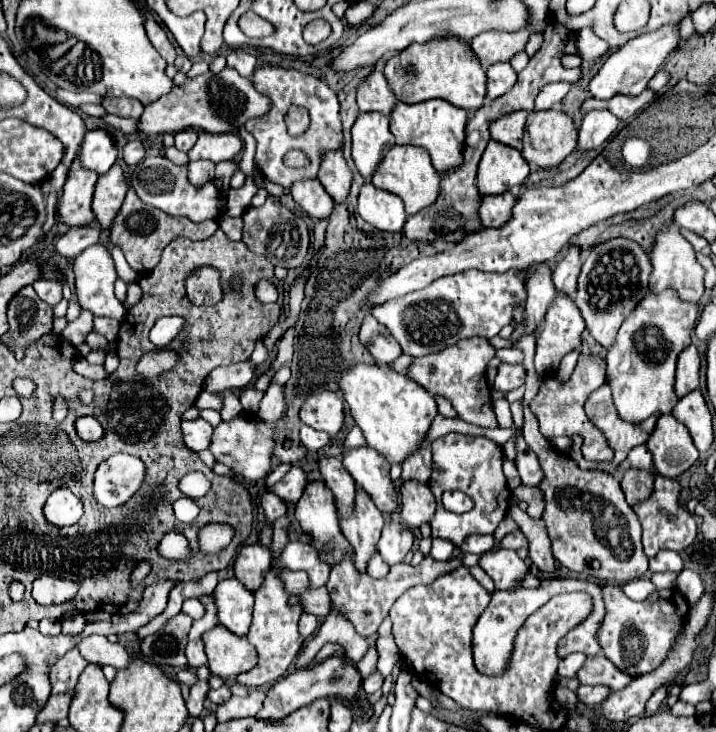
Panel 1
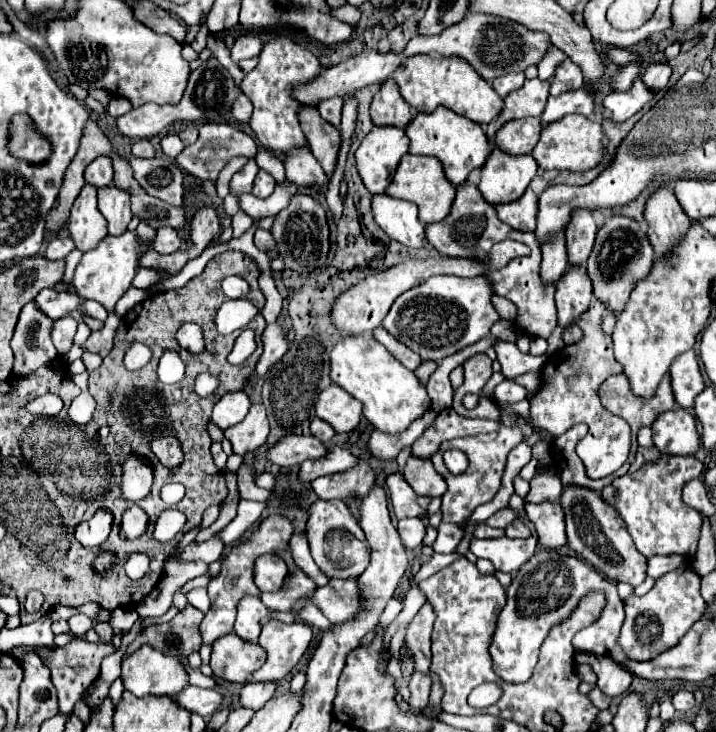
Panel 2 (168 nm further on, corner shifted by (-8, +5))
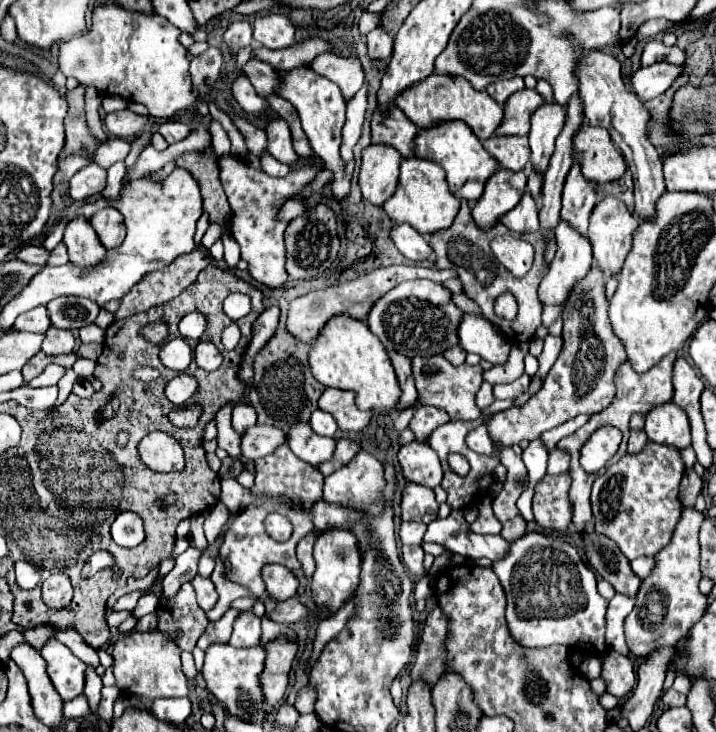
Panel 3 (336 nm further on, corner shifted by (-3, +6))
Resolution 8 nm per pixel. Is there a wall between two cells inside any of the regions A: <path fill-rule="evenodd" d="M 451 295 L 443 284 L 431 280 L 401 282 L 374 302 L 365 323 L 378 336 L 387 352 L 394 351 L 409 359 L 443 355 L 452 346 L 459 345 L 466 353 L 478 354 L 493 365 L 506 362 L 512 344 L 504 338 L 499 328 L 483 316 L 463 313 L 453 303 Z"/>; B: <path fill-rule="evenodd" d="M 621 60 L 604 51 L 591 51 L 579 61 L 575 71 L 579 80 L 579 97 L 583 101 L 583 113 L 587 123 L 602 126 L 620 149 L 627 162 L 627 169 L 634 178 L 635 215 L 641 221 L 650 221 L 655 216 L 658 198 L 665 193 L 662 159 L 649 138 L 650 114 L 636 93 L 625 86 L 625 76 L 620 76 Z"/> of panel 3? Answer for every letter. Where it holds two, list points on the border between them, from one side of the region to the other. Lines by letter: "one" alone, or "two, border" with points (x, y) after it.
A: two, border (462, 312), (456, 332), (459, 344)
B: one

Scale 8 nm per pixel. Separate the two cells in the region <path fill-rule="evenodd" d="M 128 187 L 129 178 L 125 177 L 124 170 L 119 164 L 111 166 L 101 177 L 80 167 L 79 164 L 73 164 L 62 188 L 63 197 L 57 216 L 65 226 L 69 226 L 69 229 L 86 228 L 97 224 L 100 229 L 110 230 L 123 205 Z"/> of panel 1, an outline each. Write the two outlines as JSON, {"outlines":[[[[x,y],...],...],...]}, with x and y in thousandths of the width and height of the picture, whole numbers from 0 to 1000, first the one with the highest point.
{"outlines":[[[[102,224],[98,230],[94,247],[87,257],[88,269],[80,290],[81,298],[91,309],[96,309],[96,313],[120,311],[135,306],[128,287],[128,272],[135,246],[137,239],[133,235],[123,234],[110,224]]],[[[166,224],[137,242],[128,272],[128,287],[140,313],[154,314],[172,280],[180,255],[180,243]]]]}

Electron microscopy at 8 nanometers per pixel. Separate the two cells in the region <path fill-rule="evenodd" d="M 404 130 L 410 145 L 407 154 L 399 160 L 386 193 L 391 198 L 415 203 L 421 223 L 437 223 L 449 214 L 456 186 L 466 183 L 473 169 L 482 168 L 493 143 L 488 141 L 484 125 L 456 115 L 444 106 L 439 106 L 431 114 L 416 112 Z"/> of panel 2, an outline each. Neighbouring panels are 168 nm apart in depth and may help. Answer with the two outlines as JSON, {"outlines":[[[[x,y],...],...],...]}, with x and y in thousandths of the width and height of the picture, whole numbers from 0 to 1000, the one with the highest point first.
{"outlines":[[[[613,145],[602,156],[581,153],[566,175],[573,190],[570,208],[584,213],[605,213],[619,224],[622,240],[633,254],[651,250],[661,231],[673,230],[689,202],[689,195],[679,187],[676,171],[662,168],[656,163],[637,157],[626,146]]],[[[571,208],[557,219],[546,250],[539,258],[546,270],[564,272],[584,283],[584,298],[591,306],[610,305],[623,298],[635,272],[637,254],[624,245],[619,224],[605,213],[584,213]]]]}

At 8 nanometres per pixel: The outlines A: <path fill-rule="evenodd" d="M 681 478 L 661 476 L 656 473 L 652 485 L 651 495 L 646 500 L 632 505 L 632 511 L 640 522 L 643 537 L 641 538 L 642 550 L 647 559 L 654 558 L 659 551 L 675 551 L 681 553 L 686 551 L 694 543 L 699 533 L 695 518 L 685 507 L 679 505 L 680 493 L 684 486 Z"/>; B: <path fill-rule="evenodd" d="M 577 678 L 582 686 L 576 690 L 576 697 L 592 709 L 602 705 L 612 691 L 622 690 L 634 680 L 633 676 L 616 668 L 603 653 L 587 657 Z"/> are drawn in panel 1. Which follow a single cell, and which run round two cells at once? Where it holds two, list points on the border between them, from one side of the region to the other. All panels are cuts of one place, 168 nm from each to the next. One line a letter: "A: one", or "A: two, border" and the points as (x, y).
A: one
B: two, border (582, 685), (601, 684), (607, 686), (611, 691)

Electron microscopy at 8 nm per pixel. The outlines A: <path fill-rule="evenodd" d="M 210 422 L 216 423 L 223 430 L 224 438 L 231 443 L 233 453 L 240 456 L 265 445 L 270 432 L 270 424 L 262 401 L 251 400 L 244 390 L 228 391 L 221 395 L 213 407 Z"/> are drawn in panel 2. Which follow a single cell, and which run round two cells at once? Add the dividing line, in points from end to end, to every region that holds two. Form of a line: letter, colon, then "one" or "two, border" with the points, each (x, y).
A: two, border (253, 401), (241, 420), (230, 424), (223, 430)

